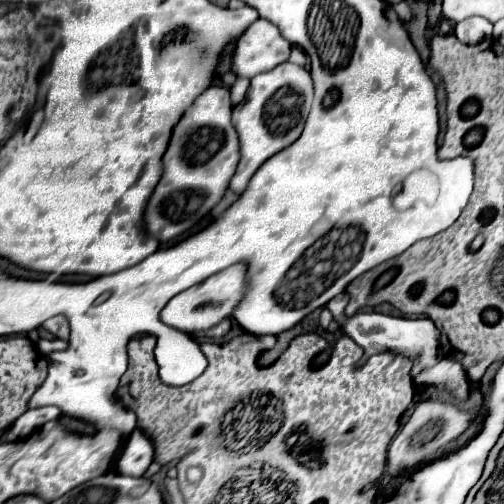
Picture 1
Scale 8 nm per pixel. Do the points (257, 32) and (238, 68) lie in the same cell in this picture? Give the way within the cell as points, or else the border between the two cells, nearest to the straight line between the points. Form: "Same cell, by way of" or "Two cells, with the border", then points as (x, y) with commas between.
Same cell, by way of (247, 53)

